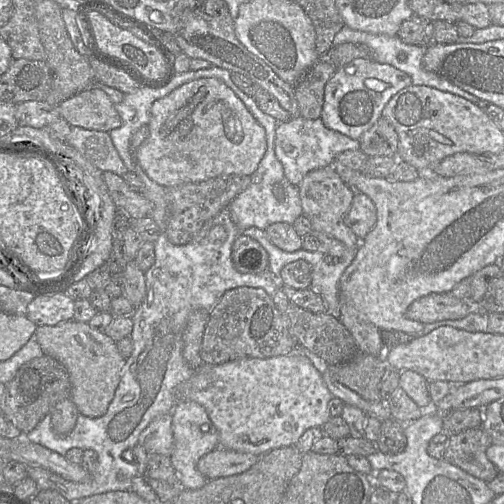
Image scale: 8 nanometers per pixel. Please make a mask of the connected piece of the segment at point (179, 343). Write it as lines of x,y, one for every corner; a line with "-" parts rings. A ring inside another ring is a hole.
136,162
134,172
144,183
143,195
153,203
151,218
159,228
159,237
154,242
155,262
144,273
146,294
141,304
131,316
133,342
131,355
125,360
122,376
107,412
98,418
79,414
74,429
68,435
57,434
47,414
30,432
23,434
32,443
64,456
71,448
90,449
97,453
95,467
88,469
89,480
73,482
39,467
27,468
27,476
33,479
40,490
55,490
65,499
76,503
83,498
109,491
131,490
132,479
138,475
138,467
123,459
122,453
138,445
141,432
158,416
171,413
177,402
177,389
188,380
195,369
183,357
184,331
189,315
198,309
209,312
223,294
238,287
263,289
272,299
281,287
282,268
296,260
304,260
311,265
312,282
310,289
325,301
326,313
340,318
339,284
340,278
355,257
355,250
348,248
332,236
312,230
320,246
317,251
300,249
285,252
267,238
265,231
255,227
240,230
232,221
229,208
222,210
215,218
204,224
196,236
187,244
174,245
167,236
165,187
148,177
-
244,234
259,242
269,255
269,270
261,274
245,274
236,270
232,262
232,246
235,239
-
326,257
339,257
337,263
326,262

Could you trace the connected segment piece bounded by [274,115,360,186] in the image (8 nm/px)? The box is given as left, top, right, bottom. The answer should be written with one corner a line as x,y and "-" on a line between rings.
300,115
286,122
278,122
276,128
275,155
283,166
285,178
292,185
298,186
309,172
332,166
340,153
359,149
358,140
327,128
320,118
307,119

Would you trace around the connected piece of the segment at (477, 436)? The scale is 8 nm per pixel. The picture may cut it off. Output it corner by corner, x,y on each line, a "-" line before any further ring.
482,427
451,433
443,460
489,483
500,473
486,455
491,445
492,438

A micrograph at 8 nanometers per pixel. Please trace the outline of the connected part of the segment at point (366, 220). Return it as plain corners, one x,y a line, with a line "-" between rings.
355,193
345,217
345,223
353,233
363,240
377,221
377,210
373,201
365,194

